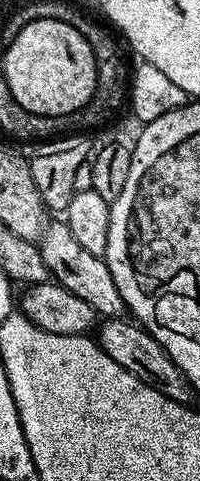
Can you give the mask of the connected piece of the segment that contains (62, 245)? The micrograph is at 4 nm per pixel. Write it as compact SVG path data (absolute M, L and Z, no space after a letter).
M57 222L48 228L49 225L40 237L39 247L50 277L67 290L71 290L75 298L83 298L83 302L87 302L87 306L91 306L94 313L105 318L120 317L126 311L126 306L119 298L119 290L115 290L115 280L111 278L104 259L83 250L83 246L79 246L79 242L71 238L71 230L65 223Z

